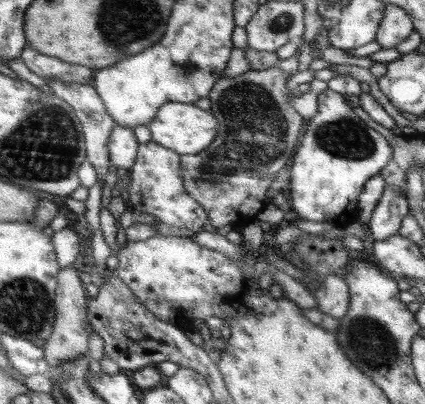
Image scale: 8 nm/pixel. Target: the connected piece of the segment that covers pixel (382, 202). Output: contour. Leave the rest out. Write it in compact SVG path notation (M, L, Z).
M386 185L368 223L369 234L375 241L391 238L398 234L403 218L409 214L405 191Z

